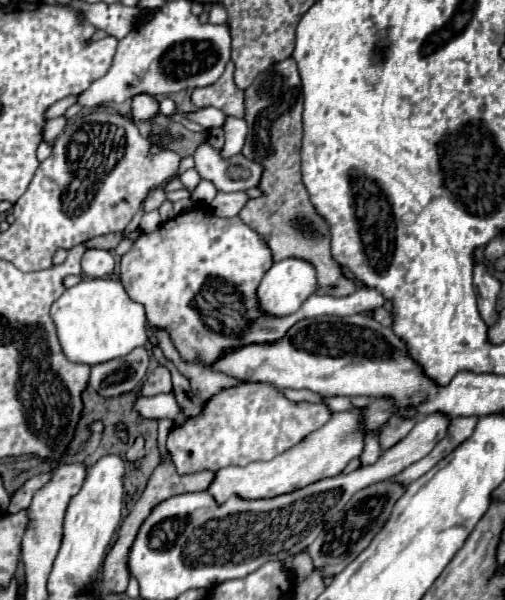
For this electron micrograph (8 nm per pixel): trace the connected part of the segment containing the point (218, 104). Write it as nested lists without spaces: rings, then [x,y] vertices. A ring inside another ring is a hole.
[[[228,64],[224,74],[210,86],[194,88],[190,100],[196,108],[220,108],[228,116],[244,116],[244,90],[234,84],[234,64]]]

